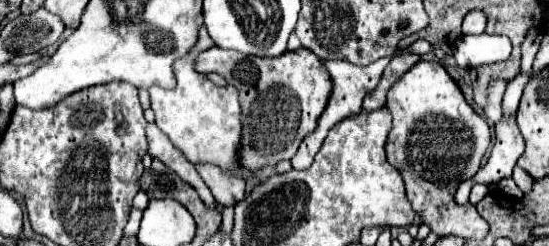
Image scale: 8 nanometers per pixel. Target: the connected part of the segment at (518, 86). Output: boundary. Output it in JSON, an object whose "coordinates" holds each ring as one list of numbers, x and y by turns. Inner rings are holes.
{"coordinates":[[520,73,512,85,506,87,506,93,504,93,504,101,502,101,502,113,508,115,508,113,516,113,518,109,518,103,520,103,520,93,524,93,524,81,528,81,532,73]]}

